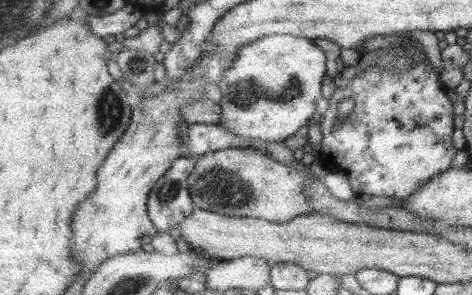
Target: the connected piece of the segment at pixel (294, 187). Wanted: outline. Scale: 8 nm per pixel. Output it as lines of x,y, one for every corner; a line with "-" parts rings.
232,147
198,157
189,188
198,208
228,216
288,222
296,216
318,211
307,198
306,169
302,163
293,167
252,147

